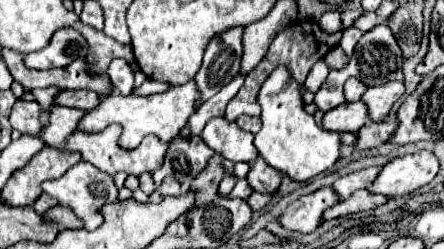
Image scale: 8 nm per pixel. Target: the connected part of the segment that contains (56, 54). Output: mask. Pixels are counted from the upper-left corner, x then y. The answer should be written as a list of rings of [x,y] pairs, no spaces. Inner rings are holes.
[[[73,28],[57,30],[51,42],[39,50],[23,56],[23,62],[31,70],[47,70],[47,68],[63,68],[69,66],[77,58],[85,58],[87,40]]]

